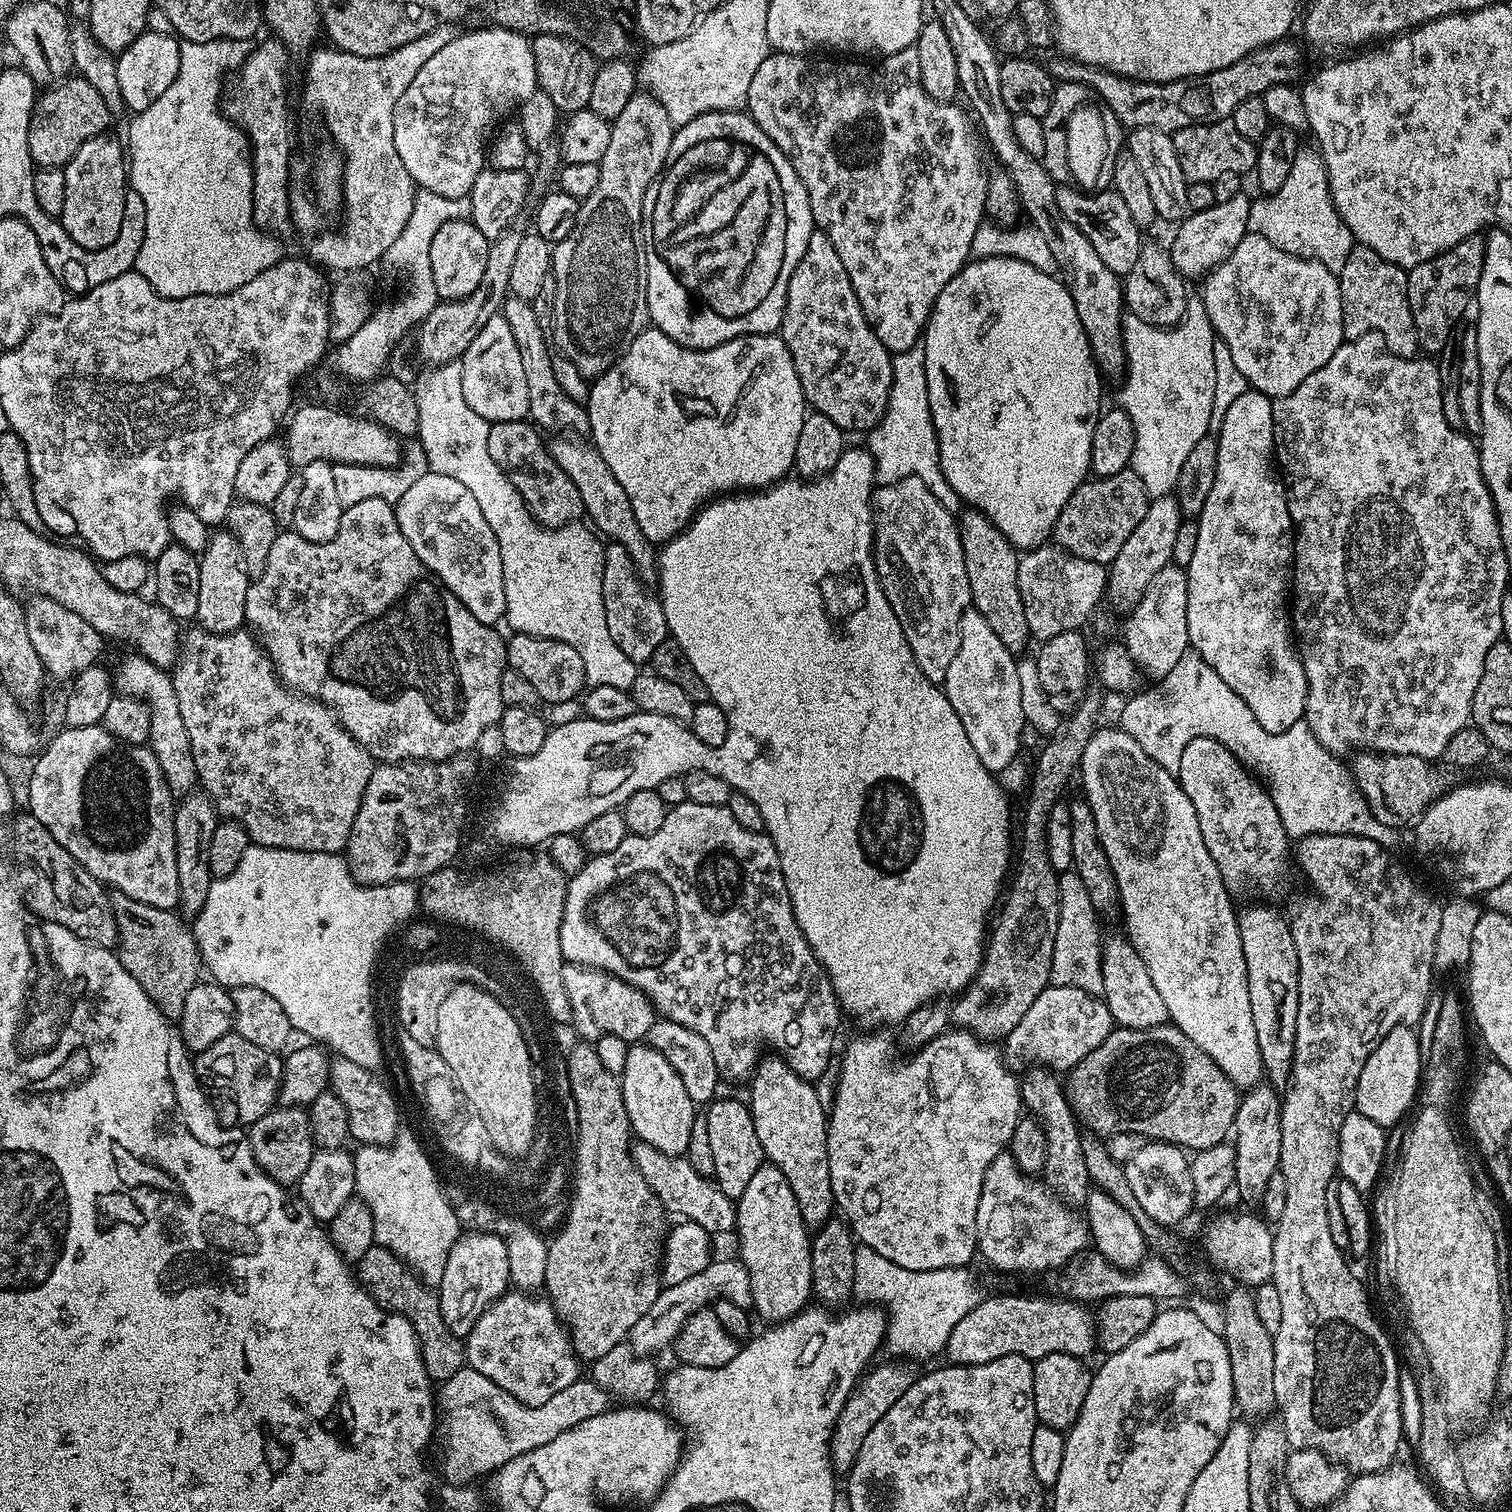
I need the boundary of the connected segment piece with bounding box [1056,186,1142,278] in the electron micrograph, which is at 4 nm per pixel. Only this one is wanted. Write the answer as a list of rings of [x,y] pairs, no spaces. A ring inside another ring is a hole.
[[[1076,186],[1057,187],[1058,210],[1066,214],[1086,238],[1090,238],[1090,246],[1102,257],[1102,262],[1110,266],[1116,275],[1123,278],[1130,270],[1134,270],[1134,262],[1138,262],[1138,254],[1142,247],[1142,229],[1135,224],[1130,216],[1129,207],[1115,190],[1081,191]]]

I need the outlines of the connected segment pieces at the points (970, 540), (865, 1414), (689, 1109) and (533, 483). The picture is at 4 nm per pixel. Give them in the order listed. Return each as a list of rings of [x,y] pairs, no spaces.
[[[964,510],[959,513],[958,524],[962,552],[966,562],[966,578],[970,578],[971,607],[976,608],[990,622],[994,634],[1002,638],[1002,646],[1014,654],[1024,651],[1030,641],[1026,610],[1022,606],[1022,594],[1018,590],[1018,566],[1020,556],[1017,549],[1002,534],[1002,530],[988,521],[981,512]]]
[[[877,1363],[857,1383],[848,1396],[847,1402],[842,1406],[842,1414],[838,1418],[835,1430],[832,1432],[830,1445],[832,1466],[837,1473],[847,1474],[852,1471],[852,1463],[858,1458],[858,1450],[862,1446],[862,1442],[867,1436],[872,1435],[872,1427],[884,1417],[886,1410],[890,1410],[890,1406],[894,1406],[894,1402],[898,1402],[898,1398],[902,1398],[902,1394],[906,1394],[906,1390],[910,1390],[910,1386],[914,1386],[914,1382],[918,1379],[915,1363],[888,1363],[892,1364],[878,1365],[879,1363]]]
[[[636,1042],[629,1047],[626,1066],[619,1078],[628,1124],[635,1139],[654,1146],[654,1150],[662,1150],[662,1154],[684,1156],[690,1146],[690,1130],[694,1130],[698,1108],[690,1094],[686,1094],[686,1086],[682,1078],[678,1078],[674,1066],[670,1066],[670,1062],[647,1042]]]
[[[527,419],[498,422],[491,425],[487,449],[494,462],[508,475],[535,520],[550,528],[560,528],[563,524],[577,523],[585,515],[584,503],[578,486],[574,486],[574,482],[566,478],[566,470],[554,462],[543,438],[536,425]]]

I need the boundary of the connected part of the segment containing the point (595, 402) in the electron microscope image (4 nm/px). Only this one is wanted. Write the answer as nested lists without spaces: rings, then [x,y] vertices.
[[[649,326],[640,332],[632,345],[620,355],[620,359],[609,366],[601,376],[591,381],[586,407],[591,443],[602,454],[606,466],[610,466],[610,474],[618,478],[618,486],[626,490],[626,498],[630,498],[634,518],[638,518],[642,534],[646,534],[646,538],[654,546],[663,546],[684,531],[693,516],[705,504],[722,496],[743,493],[745,490],[770,488],[785,479],[793,471],[796,463],[798,434],[802,432],[802,422],[806,415],[804,391],[798,378],[798,370],[794,370],[794,358],[786,342],[778,334],[739,336],[713,348],[684,348],[666,334],[662,334],[655,326]]]

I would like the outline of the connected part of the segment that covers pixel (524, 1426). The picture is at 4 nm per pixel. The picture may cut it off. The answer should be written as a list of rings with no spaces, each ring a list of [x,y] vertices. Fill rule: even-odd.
[[[463,1367],[438,1388],[438,1444],[444,1451],[444,1472],[447,1483],[464,1486],[475,1476],[487,1477],[501,1468],[510,1458],[538,1450],[546,1442],[554,1442],[558,1434],[574,1430],[578,1422],[594,1418],[609,1411],[610,1397],[591,1378],[581,1378],[566,1390],[558,1390],[554,1398],[542,1402],[542,1406],[530,1406],[518,1402],[506,1390],[494,1386],[486,1374]]]

